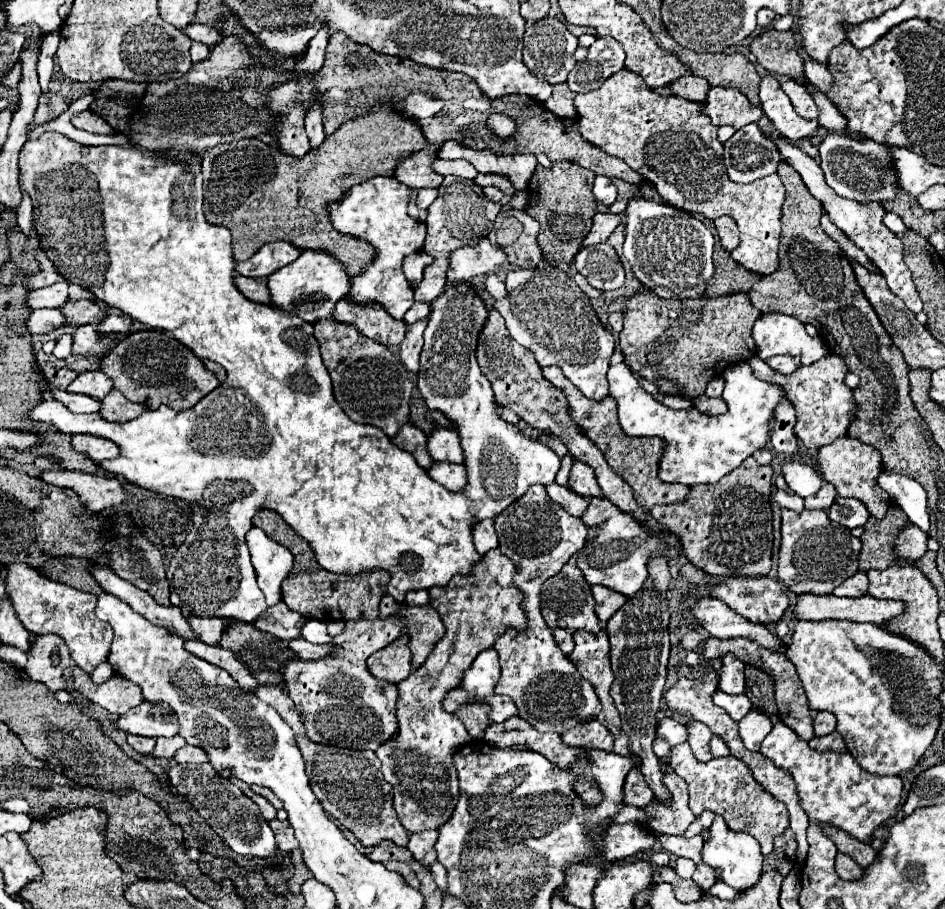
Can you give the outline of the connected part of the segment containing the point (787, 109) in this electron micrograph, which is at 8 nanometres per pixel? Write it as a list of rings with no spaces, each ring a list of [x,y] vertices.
[[[764,76],[760,82],[760,100],[764,114],[772,120],[774,128],[788,140],[810,138],[818,130],[818,122],[800,120],[794,112],[790,98],[780,88],[780,82],[774,76]]]

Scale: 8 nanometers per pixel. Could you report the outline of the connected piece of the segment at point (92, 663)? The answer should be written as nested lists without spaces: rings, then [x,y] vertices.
[[[10,564],[8,566],[8,594],[16,612],[16,618],[30,634],[58,634],[66,646],[74,662],[86,672],[92,674],[98,664],[108,658],[114,630],[108,622],[96,618],[96,596],[86,594],[66,584],[56,584],[54,580],[44,580],[34,568],[26,564]]]

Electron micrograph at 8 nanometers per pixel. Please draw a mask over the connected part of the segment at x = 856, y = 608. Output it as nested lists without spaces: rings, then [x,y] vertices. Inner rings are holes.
[[[804,594],[798,596],[794,614],[800,620],[850,620],[850,622],[870,622],[884,624],[888,618],[904,612],[904,604],[896,600],[876,600],[872,596],[860,598],[838,598],[838,596],[816,596]]]

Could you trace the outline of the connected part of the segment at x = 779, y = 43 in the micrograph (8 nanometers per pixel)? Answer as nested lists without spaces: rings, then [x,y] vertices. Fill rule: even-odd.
[[[768,30],[756,36],[750,44],[750,52],[756,56],[756,62],[772,74],[782,74],[796,82],[804,78],[804,60],[798,54],[792,30]]]

